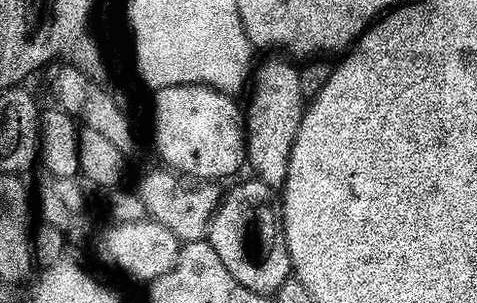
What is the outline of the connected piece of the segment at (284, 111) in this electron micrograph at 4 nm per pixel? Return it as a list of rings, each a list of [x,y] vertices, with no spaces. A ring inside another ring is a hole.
[[[272,58],[257,67],[250,84],[252,97],[246,104],[244,134],[246,137],[246,164],[255,179],[266,182],[274,190],[283,189],[290,166],[290,150],[304,117],[306,98],[302,94],[300,68],[291,59]]]

